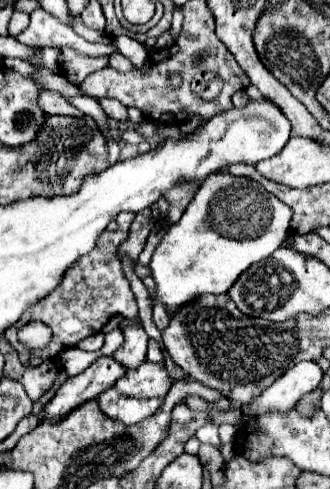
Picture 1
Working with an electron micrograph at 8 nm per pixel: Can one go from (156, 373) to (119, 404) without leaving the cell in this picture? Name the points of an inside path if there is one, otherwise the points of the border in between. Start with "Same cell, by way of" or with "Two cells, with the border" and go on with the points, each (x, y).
Two cells, with the border (114, 387), (120, 394), (130, 398), (148, 399), (156, 397), (163, 399)

